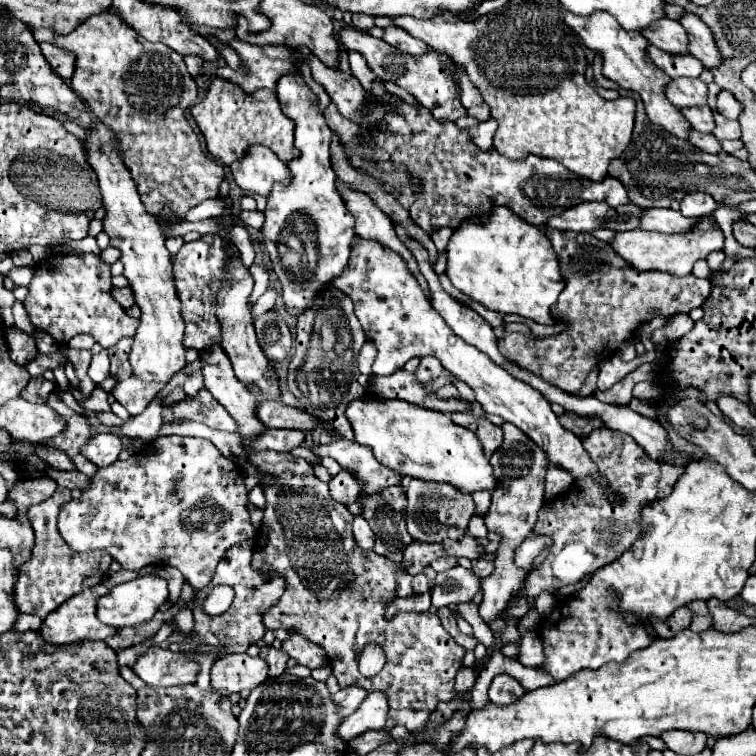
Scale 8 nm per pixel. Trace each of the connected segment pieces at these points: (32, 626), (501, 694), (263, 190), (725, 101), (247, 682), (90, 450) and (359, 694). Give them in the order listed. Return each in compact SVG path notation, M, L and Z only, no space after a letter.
M20 614L20 616L18 616L18 622L14 624L14 630L16 630L16 632L38 630L38 628L40 628L40 624L42 624L42 620L40 620L40 618L32 618L32 616L24 616L24 614Z
M498 674L498 676L492 680L488 694L490 694L490 700L492 700L494 704L506 706L506 704L510 704L510 702L520 700L520 698L526 694L526 690L522 688L522 684L520 684L516 678L512 678L512 676L508 676L508 674Z
M256 146L256 150L252 150L244 162L236 162L236 166L230 166L230 170L236 178L236 184L244 192L260 196L268 196L274 182L292 182L292 172L288 166L280 162L280 158L276 158L276 154L272 154L272 150L266 146Z
M722 90L718 94L718 112L724 116L724 118L730 118L730 120L738 120L738 116L742 114L744 106L736 100L736 96L728 90Z
M228 654L214 662L210 672L214 690L228 690L238 694L240 690L252 690L268 680L268 666L262 658L248 654Z
M98 434L98 436L92 436L80 448L80 454L86 456L90 462L94 462L98 468L106 468L118 460L120 450L122 450L122 444L116 434Z
M344 688L344 690L338 690L336 694L332 694L332 700L336 702L338 706L338 714L342 718L350 716L358 706L360 702L366 698L364 690L356 690L356 688Z

